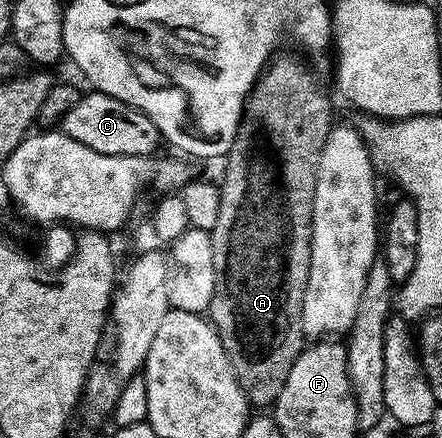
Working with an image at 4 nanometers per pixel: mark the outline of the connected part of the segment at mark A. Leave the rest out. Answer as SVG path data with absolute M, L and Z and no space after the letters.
M278 54L261 72L257 78L257 84L253 86L253 92L245 103L245 113L242 118L235 141L231 145L225 163L225 180L220 180L219 188L219 215L213 236L213 260L215 261L215 293L209 302L207 319L211 322L212 330L217 332L219 341L231 361L233 371L237 375L239 385L245 390L245 398L257 409L265 409L277 402L279 393L283 393L283 385L287 385L287 373L291 373L291 365L300 357L301 352L307 346L307 340L303 333L301 318L303 317L303 293L307 289L307 277L309 276L309 262L311 261L311 237L313 236L313 202L315 201L315 185L317 184L317 170L319 169L319 157L323 153L323 145L327 141L329 132L335 126L333 120L333 107L317 80L317 75L301 59L293 55Z

